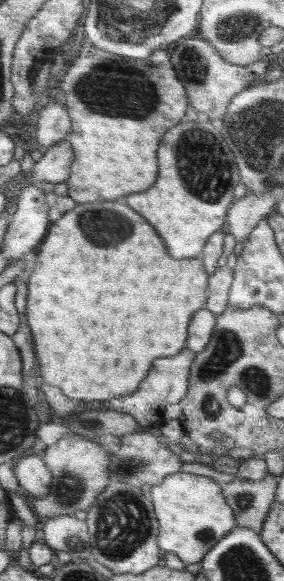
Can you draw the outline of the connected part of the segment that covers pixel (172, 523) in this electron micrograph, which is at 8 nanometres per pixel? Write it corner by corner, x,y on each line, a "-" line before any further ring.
184,469
181,473
167,475
161,484
149,490
148,495
159,524
159,549
165,554
176,555
186,565
200,563
221,538
237,527
233,509
225,502
222,488
210,477

